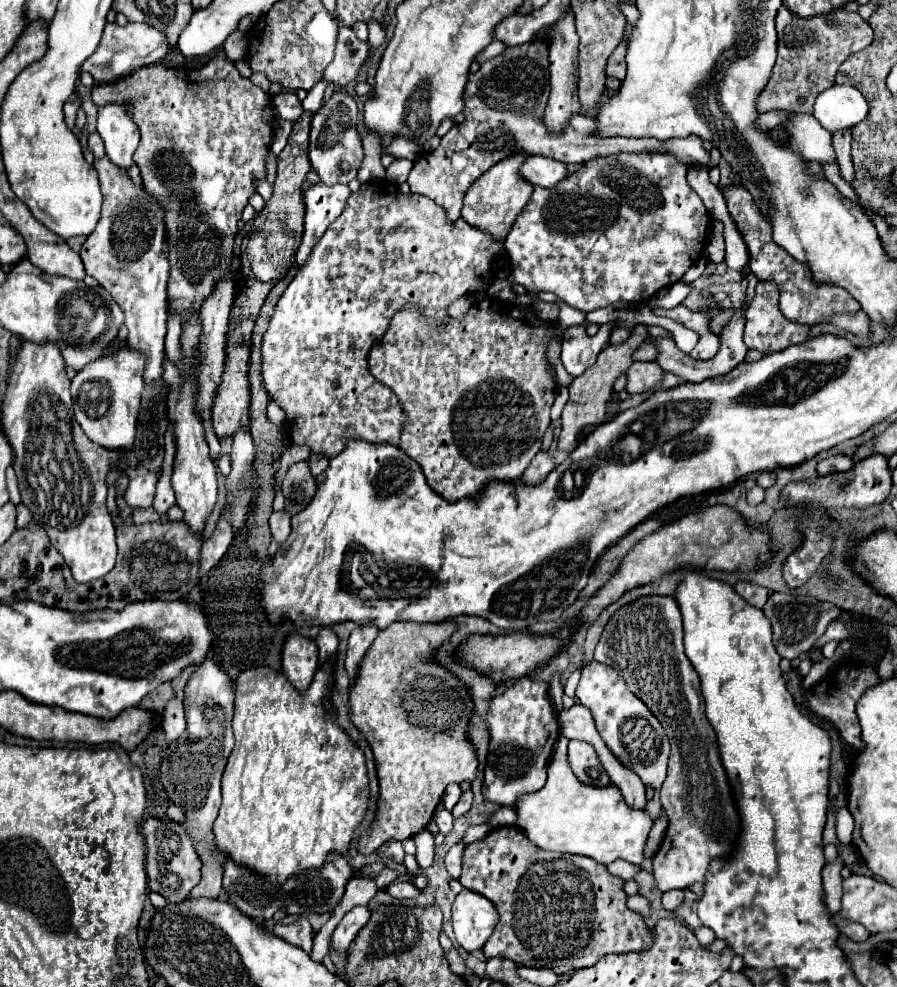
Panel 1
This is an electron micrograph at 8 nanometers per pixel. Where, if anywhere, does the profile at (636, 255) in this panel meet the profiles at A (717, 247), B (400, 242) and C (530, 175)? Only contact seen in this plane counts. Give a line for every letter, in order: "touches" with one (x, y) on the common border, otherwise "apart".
A: touches (707, 235)
B: touches (504, 248)
C: touches (552, 185)

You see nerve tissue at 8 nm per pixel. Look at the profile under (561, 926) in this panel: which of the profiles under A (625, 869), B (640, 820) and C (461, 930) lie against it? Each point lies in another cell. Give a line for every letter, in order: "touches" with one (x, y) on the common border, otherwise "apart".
A: touches (614, 875)
B: touches (556, 851)
C: touches (493, 905)

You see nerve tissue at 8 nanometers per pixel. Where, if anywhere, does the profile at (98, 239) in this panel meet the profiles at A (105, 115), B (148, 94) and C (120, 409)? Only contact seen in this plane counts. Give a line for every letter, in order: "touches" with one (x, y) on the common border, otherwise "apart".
A: touches (115, 163)
B: touches (167, 243)
C: touches (144, 359)

